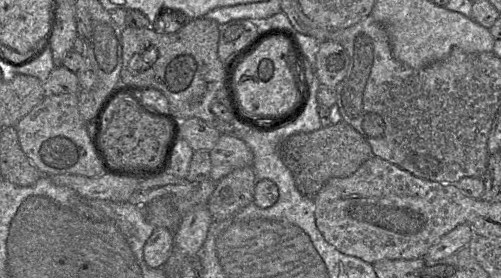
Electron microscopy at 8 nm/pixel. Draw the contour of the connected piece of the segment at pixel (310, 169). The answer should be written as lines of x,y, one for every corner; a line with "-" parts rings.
344,121
289,135
278,144
278,155
292,173
298,190
308,198
314,198
328,180
348,177
374,157
369,143

